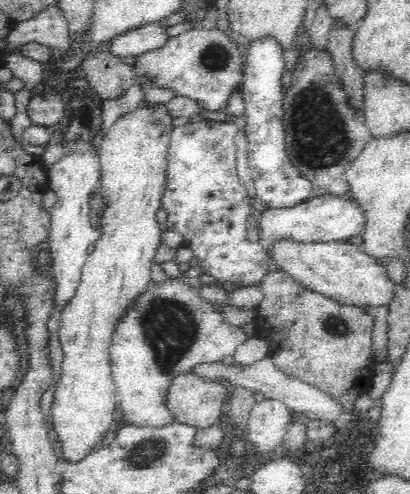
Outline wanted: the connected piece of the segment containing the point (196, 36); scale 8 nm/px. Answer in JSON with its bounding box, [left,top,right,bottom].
[136,26,244,111]

